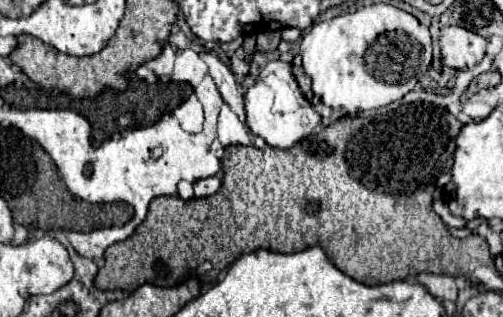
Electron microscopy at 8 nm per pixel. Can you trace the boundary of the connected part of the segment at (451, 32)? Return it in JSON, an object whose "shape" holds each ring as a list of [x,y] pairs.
{"shape":[[[445,27],[441,31],[439,43],[443,63],[457,71],[471,69],[477,63],[481,63],[487,45],[487,41],[481,35],[463,27]]]}

